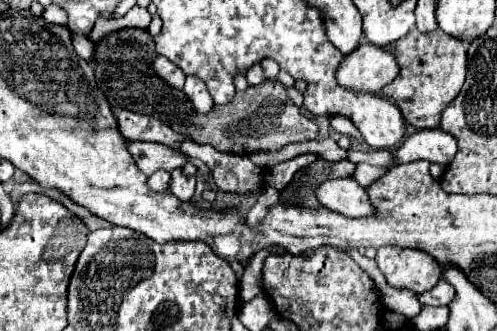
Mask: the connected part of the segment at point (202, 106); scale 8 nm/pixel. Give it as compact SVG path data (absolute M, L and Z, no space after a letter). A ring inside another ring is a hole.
M193 75L193 77L187 77L183 91L185 91L185 95L191 99L193 107L195 107L199 113L211 111L213 99L211 99L211 95L209 95L205 83L201 83L201 79L197 79L195 75Z

